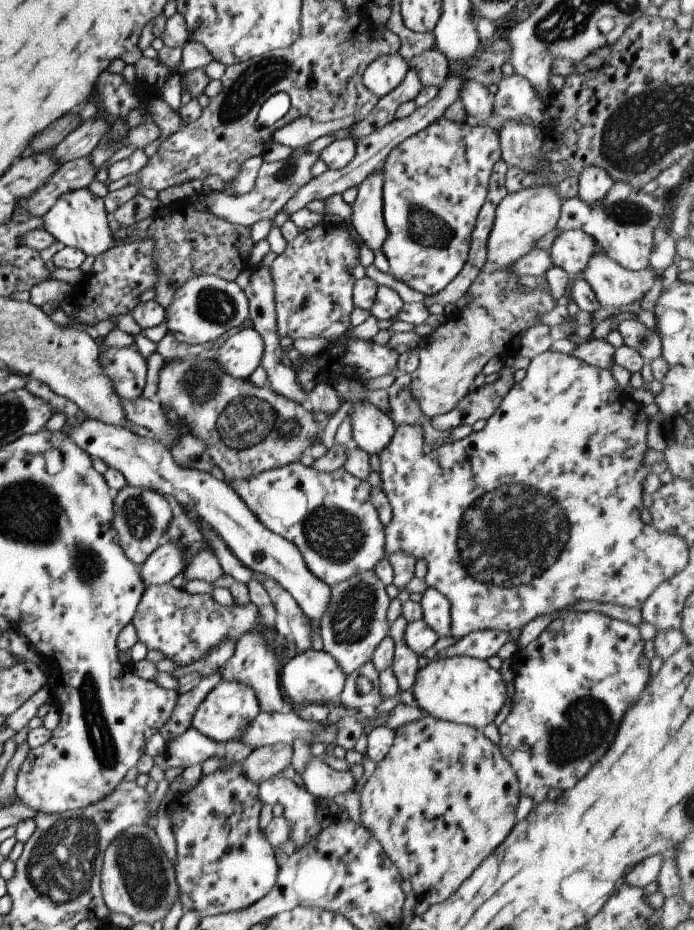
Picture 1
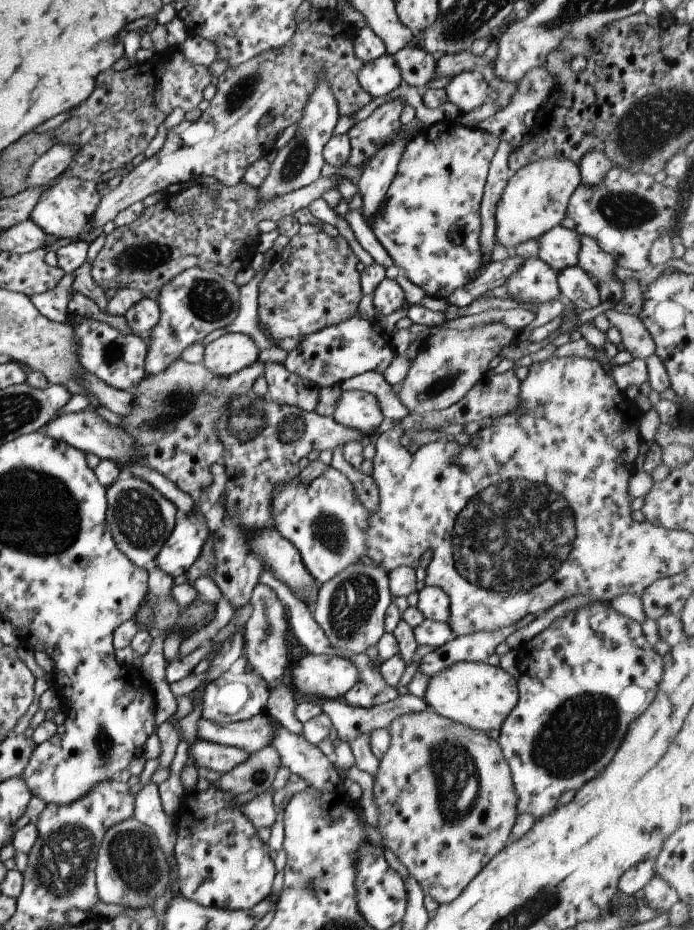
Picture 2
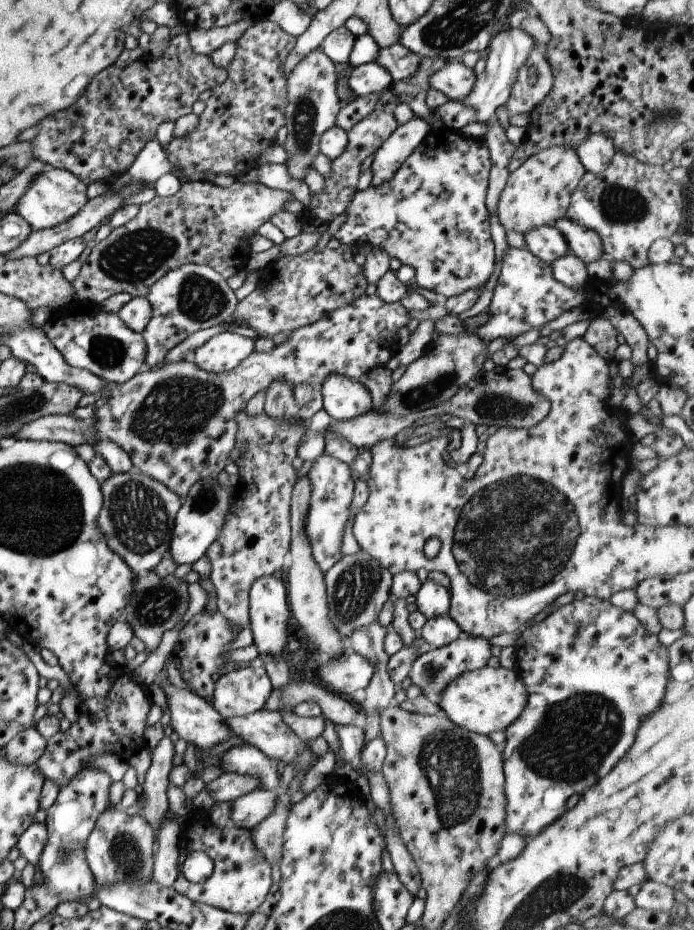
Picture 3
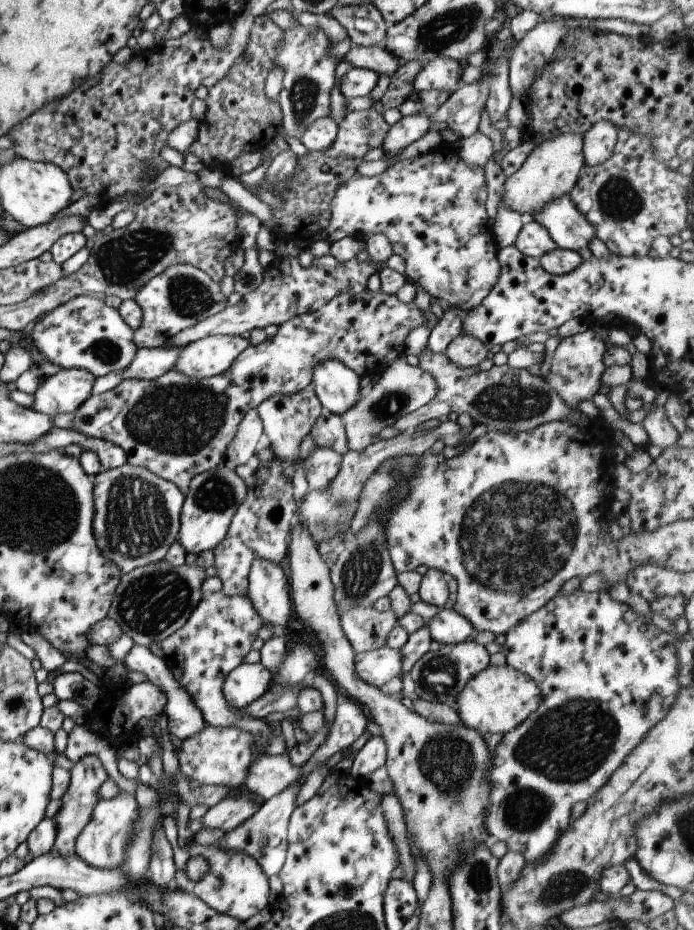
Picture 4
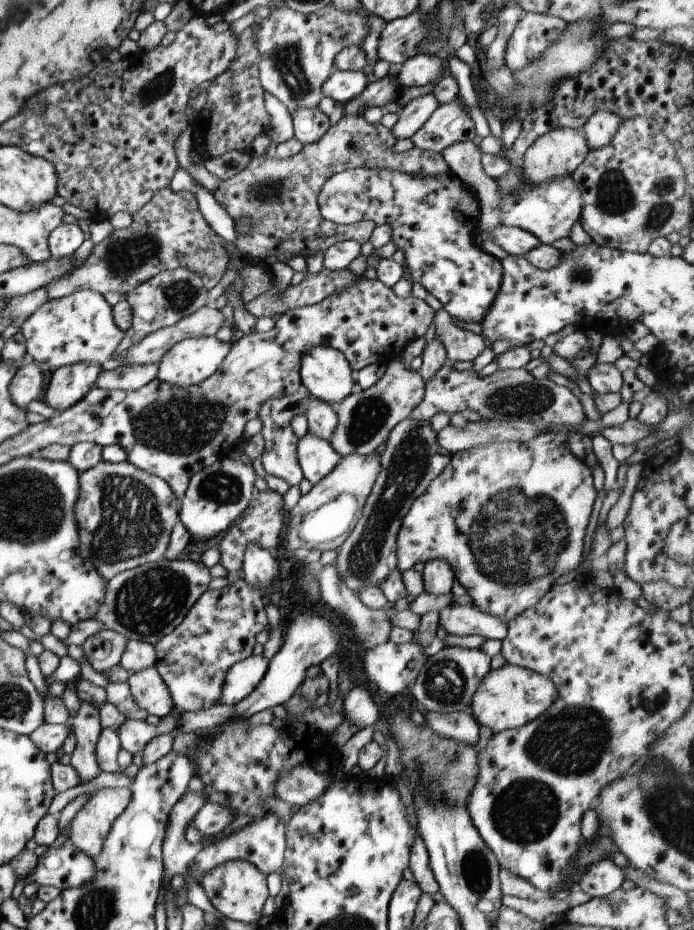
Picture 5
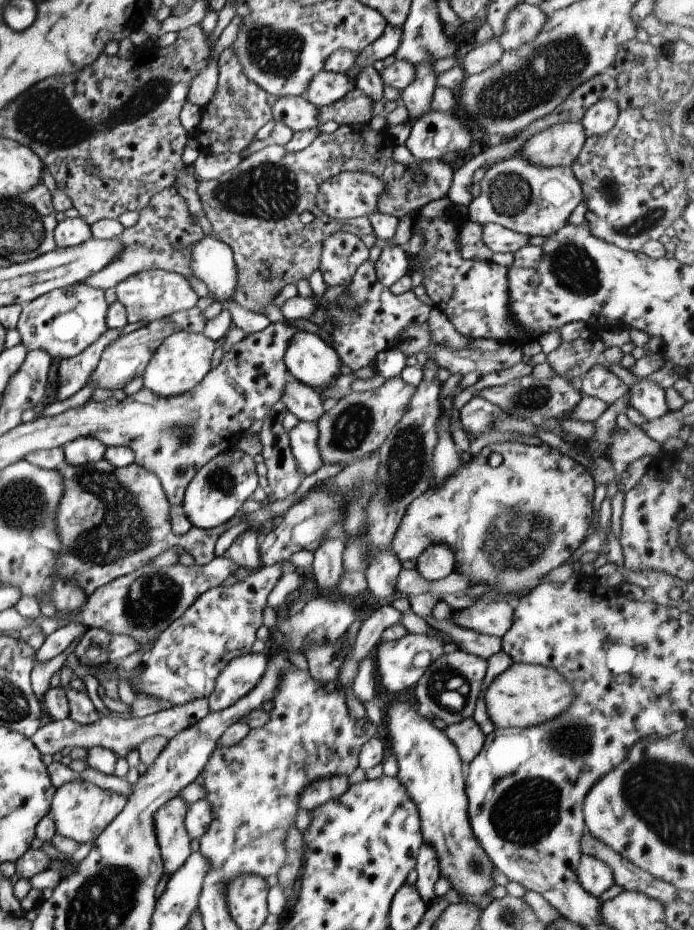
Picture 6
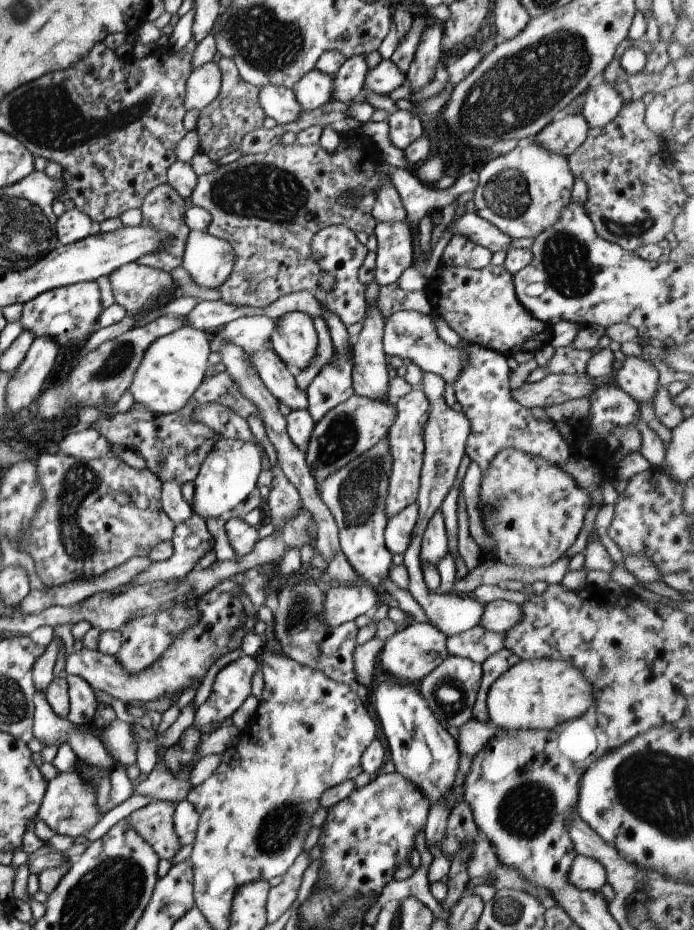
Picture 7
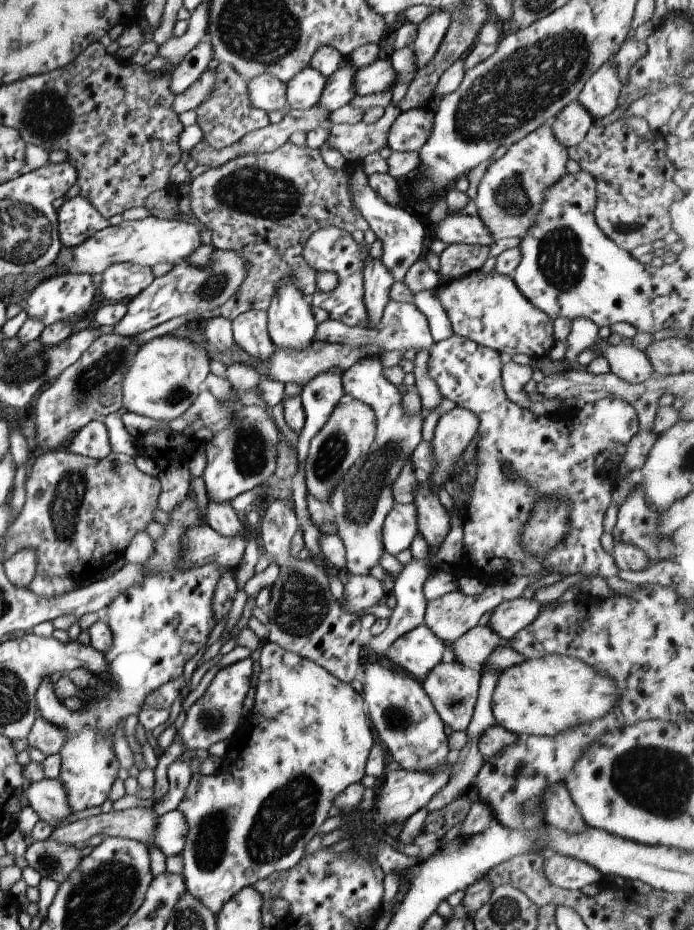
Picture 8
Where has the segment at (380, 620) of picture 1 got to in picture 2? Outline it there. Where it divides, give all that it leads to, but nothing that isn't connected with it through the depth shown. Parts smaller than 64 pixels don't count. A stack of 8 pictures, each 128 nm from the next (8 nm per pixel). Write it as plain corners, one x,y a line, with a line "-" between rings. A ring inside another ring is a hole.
358,561
320,585
313,617
336,652
360,654
378,644
385,633
386,609
393,602
388,575
382,568

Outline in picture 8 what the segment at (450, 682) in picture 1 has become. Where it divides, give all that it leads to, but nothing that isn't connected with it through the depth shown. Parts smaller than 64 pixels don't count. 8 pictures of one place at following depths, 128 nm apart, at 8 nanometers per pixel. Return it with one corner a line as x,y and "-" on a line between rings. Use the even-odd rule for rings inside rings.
548,654
525,660
499,673
492,696
496,724
509,733
552,737
579,724
590,724
616,706
620,688
608,676
596,672
589,664
568,655

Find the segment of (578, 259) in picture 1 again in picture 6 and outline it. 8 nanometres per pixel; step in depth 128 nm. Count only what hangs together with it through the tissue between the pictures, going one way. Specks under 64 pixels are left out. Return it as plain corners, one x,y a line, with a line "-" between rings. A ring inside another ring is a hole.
496,223
482,225
482,242
493,253
503,253
505,256
513,255
528,244
528,239
528,236

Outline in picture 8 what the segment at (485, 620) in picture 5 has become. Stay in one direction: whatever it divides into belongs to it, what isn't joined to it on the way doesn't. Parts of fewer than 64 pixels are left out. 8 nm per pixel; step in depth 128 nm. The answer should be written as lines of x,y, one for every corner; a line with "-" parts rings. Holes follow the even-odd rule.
518,597
498,604
491,612
488,626
506,640
538,618
542,604
534,599

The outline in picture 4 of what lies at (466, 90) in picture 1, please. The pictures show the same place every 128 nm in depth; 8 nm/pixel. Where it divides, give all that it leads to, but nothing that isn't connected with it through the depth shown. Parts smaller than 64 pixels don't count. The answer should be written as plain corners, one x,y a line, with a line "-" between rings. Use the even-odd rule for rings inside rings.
437,56
422,66
412,84
416,92
436,89
452,94
462,85
462,72
458,60

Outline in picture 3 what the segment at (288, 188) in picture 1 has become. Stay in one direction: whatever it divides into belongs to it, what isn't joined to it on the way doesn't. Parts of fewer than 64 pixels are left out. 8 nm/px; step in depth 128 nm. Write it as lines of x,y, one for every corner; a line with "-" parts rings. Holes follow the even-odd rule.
314,49
307,54
288,77
288,106
285,110
285,126
288,134
283,144
288,160
284,166
290,176
304,182
307,169
312,169
313,159
320,154
320,136
336,126
338,113
342,110
336,94
336,69
334,63
322,50

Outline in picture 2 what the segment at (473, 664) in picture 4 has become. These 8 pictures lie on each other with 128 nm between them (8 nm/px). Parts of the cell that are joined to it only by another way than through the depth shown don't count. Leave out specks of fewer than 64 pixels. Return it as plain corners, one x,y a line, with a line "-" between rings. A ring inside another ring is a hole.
516,622
504,628
498,628
492,632
476,632
474,634
457,635
456,638
426,654
421,658
421,664
417,668
428,678
436,676
438,672
454,666
456,662
486,662
496,647
521,628
521,623

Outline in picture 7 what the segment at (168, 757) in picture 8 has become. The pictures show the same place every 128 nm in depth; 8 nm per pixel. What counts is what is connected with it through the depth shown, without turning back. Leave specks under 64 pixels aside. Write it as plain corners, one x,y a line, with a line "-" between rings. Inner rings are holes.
132,795
128,800
115,807
109,806
106,814
100,819
100,822
85,834
86,842
94,842
102,838
112,826
118,824
120,820
128,818
132,812
136,812
139,808
145,807
153,801
150,796

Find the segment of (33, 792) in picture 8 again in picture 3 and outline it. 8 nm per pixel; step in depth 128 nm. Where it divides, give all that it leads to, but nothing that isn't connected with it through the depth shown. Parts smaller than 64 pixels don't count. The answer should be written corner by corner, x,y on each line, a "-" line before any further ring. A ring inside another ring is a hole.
113,805
98,818
92,834
86,842
86,860
100,888
128,884
128,886
146,886
152,882
155,863
154,828
139,813
130,816
120,805

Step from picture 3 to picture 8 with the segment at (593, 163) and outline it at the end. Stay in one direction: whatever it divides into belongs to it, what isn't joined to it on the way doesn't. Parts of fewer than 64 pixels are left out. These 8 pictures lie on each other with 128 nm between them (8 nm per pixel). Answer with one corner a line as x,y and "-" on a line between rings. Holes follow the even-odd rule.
610,60
588,78
577,101
590,112
595,121
600,120
616,109
622,87
616,66

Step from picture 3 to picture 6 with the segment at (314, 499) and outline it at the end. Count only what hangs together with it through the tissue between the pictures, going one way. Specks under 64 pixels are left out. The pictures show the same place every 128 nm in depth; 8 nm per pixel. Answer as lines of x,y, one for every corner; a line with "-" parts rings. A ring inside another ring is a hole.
299,421
288,434
290,448
302,476
309,476
325,464
318,452
320,432
317,424

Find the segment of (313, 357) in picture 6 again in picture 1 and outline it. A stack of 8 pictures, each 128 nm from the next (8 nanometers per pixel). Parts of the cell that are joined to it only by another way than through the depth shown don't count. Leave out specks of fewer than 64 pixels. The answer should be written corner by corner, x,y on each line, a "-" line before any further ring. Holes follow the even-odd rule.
368,401
354,403
350,412
352,423
352,444
364,450
369,456
379,453
390,443
396,425
391,418

